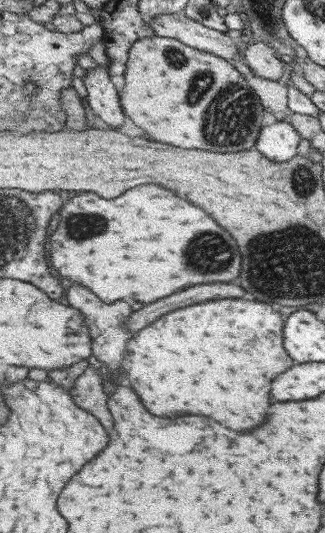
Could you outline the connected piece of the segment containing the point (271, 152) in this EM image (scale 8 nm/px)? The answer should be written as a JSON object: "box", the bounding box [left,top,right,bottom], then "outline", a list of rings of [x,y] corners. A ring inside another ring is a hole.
{"box":[256,121,303,163],"outline":[[[277,121],[261,129],[256,151],[271,161],[285,163],[297,155],[301,138],[303,138],[301,133],[293,124]]]}

